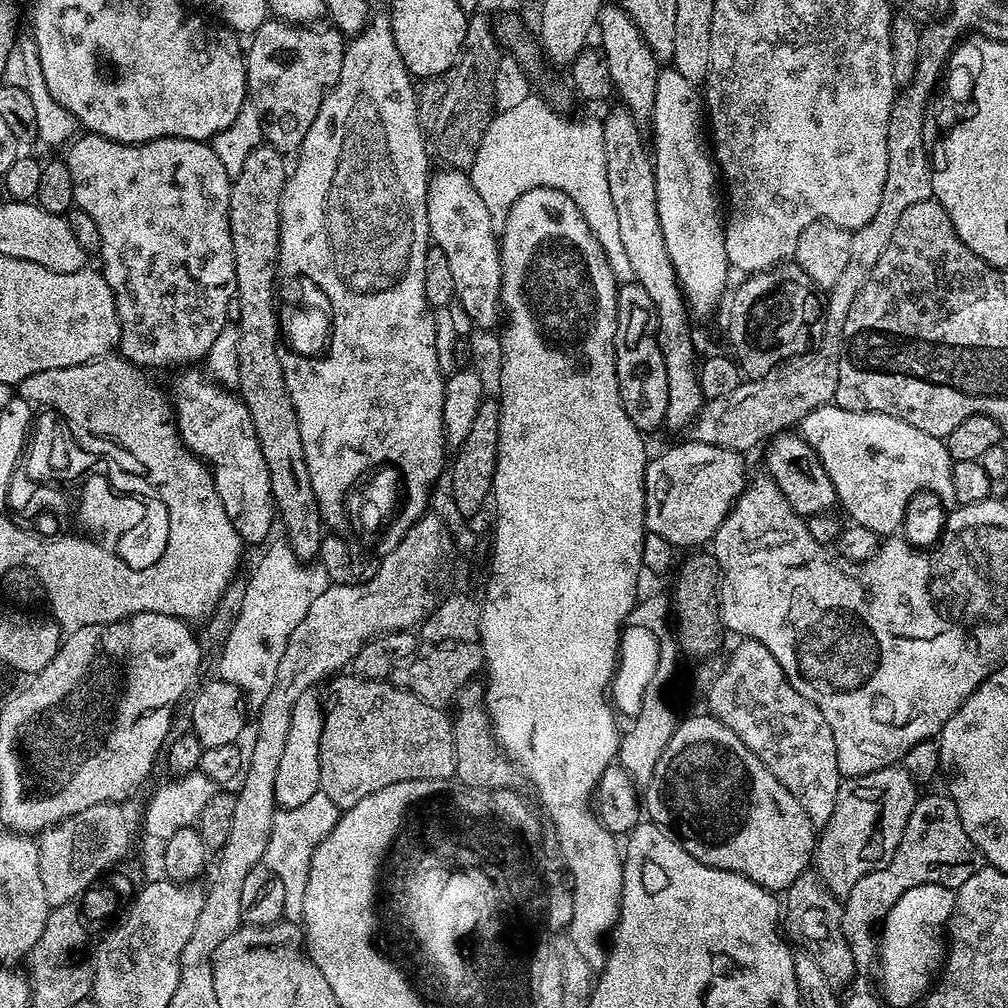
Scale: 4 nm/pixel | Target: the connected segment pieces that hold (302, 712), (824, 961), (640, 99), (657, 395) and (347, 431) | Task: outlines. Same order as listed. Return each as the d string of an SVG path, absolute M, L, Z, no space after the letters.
M319 691L304 692L294 711L290 713L290 730L286 733L286 746L278 761L278 774L274 777L274 798L281 809L302 806L320 791L320 743L322 742L322 696Z
M809 870L794 878L794 882L783 893L782 924L788 927L787 939L797 949L808 952L810 958L814 958L822 974L826 974L826 982L830 982L837 990L847 989L847 984L858 976L854 954L850 954L850 942L846 942L846 934L842 934L841 918L841 901L820 881L815 871Z
M605 3L600 11L598 21L598 47L606 58L606 66L610 66L613 93L618 97L619 103L628 109L637 124L644 126L652 119L654 110L654 94L658 92L658 78L662 71L655 54L646 46L638 26L630 18L627 10L620 7L619 3Z
M638 283L620 284L616 290L616 337L614 338L614 354L616 355L616 373L618 374L618 390L622 394L622 406L626 414L630 414L630 422L649 434L656 427L661 427L666 418L668 391L666 390L666 358L662 358L660 339L656 337L656 307L650 302L650 294L642 290Z
M373 15L367 26L360 31L359 36L353 36L347 41L342 58L342 74L338 82L328 93L318 110L318 118L314 118L314 126L310 126L310 134L302 142L298 153L300 161L291 165L288 181L282 190L282 202L280 203L280 264L290 260L296 260L296 268L304 268L312 280L320 280L320 288L332 296L332 310L330 313L330 335L336 340L336 344L326 344L332 349L332 356L317 354L317 356L299 356L296 352L281 351L282 374L286 378L286 390L292 399L292 405L298 418L298 426L302 434L302 450L306 454L306 470L310 470L310 482L314 490L314 498L317 502L346 502L356 492L364 490L378 474L382 472L396 472L400 478L398 492L402 490L400 510L396 518L390 522L390 526L370 542L358 542L356 538L350 538L348 532L342 528L335 535L342 537L349 544L365 553L375 553L382 557L394 550L402 542L406 530L414 526L414 522L425 515L430 508L430 490L436 485L436 481L442 476L446 468L446 456L444 460L444 380L445 373L439 364L439 354L436 352L435 318L433 307L426 302L426 254L430 247L428 235L428 219L426 218L426 194L428 193L428 181L430 179L430 148L424 139L424 131L420 128L420 105L418 103L418 88L414 83L414 77L408 73L402 62L402 54L398 54L398 46L392 37L392 21L387 15Z

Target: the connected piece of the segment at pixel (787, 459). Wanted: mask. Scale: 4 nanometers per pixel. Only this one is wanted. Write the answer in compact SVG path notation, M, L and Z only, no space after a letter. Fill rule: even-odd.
M795 431L781 432L773 436L767 445L768 453L764 456L764 464L768 467L767 475L778 486L784 495L784 500L798 515L805 518L809 516L822 516L833 511L838 501L834 482L826 474L818 454L804 441L803 436ZM769 447L769 448L768 448Z

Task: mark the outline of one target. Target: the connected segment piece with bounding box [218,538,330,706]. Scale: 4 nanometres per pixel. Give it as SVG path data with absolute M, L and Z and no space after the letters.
M273 539L263 549L264 557L253 566L252 573L247 573L248 585L242 610L221 646L218 659L219 679L238 686L245 701L252 706L266 702L266 694L270 694L270 686L274 686L278 662L282 662L294 626L306 618L310 602L314 602L330 583L326 570L319 563L299 560L294 550L290 550L287 539L279 539Z

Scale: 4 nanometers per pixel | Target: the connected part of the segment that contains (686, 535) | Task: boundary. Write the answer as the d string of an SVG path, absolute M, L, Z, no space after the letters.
M688 438L685 444L676 444L666 449L661 456L653 455L644 468L645 529L658 534L658 538L666 538L666 542L670 542L676 550L696 550L707 545L716 535L718 526L728 517L736 499L744 492L744 460L741 453L726 450L722 446L710 446L694 438Z

